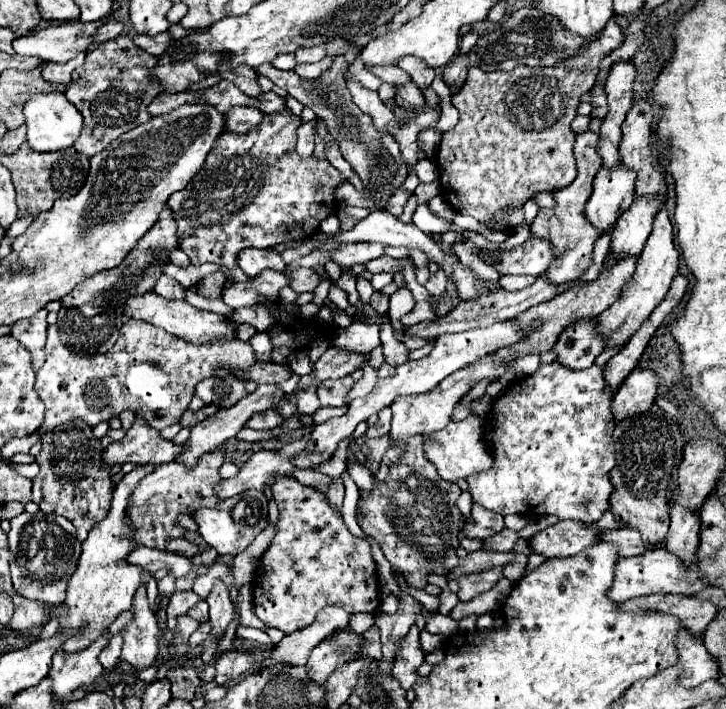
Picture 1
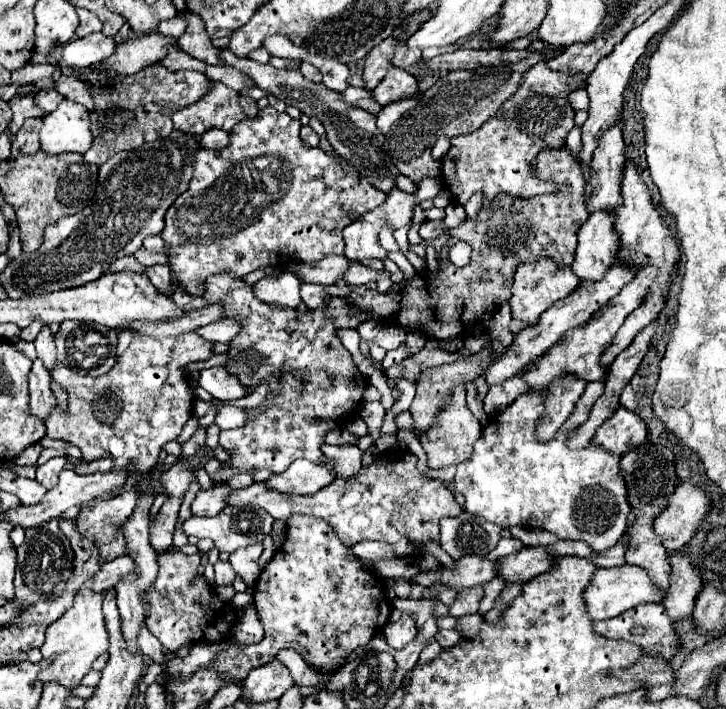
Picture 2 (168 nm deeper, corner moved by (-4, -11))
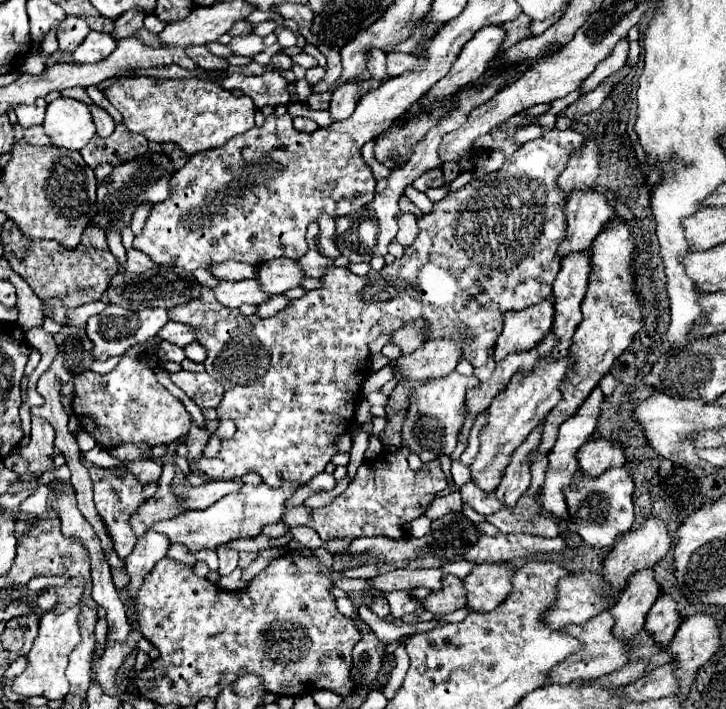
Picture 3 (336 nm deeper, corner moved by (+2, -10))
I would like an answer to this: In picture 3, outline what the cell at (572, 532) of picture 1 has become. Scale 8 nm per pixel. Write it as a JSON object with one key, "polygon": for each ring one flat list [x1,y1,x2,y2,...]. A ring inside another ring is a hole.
{"polygon":[[506,563,476,565,464,577,466,607,474,613,488,613,496,609,512,591,512,575,514,569,510,569]]}

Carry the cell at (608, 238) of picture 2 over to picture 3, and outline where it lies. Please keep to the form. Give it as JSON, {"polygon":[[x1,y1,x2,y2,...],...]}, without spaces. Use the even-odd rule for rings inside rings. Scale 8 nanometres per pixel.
{"polygon":[[588,251,584,253,576,253,576,255,568,255,566,259,562,259,562,269,556,277,556,281,552,283,552,301,554,301,554,323,552,323,552,333,556,335,556,347,552,349,552,357,554,359,562,359,568,351,568,347,572,345,572,335,578,327,578,323,582,321,582,311,580,311,580,303,586,295,588,289,588,261,590,255]]}

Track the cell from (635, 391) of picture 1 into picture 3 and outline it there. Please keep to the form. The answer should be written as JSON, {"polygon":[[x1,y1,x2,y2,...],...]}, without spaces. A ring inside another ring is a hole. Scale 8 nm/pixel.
{"polygon":[[590,439,584,443,576,455,580,471,586,477,596,477,612,467,622,467,626,463,624,449,610,439]]}

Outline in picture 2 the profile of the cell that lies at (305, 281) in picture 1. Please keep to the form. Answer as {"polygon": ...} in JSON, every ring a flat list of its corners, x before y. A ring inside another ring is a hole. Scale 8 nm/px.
{"polygon":[[280,272,266,276,254,284,254,292,258,300,266,304,278,304,278,306,288,306,296,308,302,298,300,298,300,280,292,272]]}

